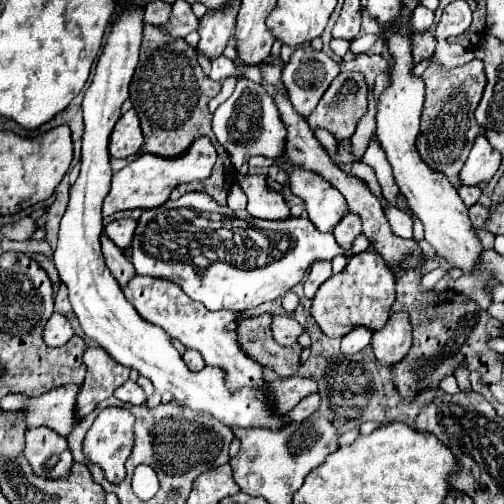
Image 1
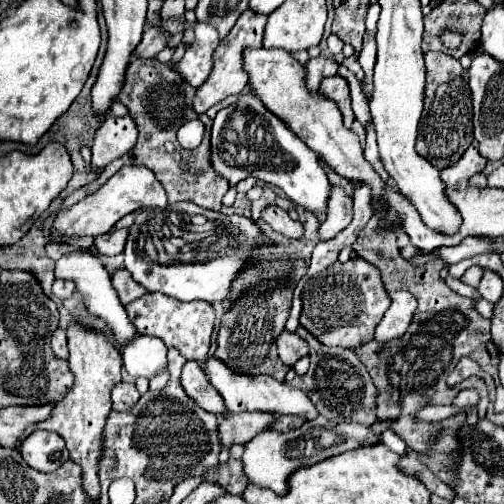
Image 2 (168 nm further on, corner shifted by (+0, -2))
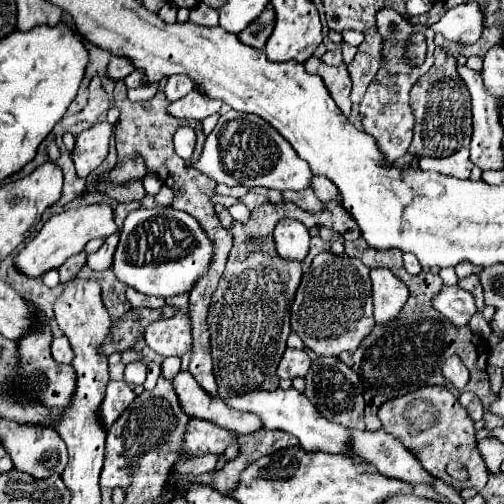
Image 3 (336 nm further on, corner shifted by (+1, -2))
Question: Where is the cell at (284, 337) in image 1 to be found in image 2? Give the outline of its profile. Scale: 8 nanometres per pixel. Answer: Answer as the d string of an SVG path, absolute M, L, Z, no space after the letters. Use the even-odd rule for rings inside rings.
M283 331L279 335L279 341L277 341L277 347L279 347L279 359L287 365L287 367L293 367L301 357L307 355L309 351L309 345L297 335L297 333L289 333L289 331Z

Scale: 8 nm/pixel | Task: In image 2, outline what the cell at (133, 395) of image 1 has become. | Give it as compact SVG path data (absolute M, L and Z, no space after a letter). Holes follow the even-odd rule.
M117 383L111 391L111 399L113 399L113 409L115 411L131 409L131 405L135 405L137 399L139 399L139 391L131 383Z

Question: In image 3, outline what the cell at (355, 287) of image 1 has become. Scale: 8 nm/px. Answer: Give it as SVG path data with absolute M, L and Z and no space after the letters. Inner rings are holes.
M332 251L318 253L308 273L302 275L302 283L296 291L292 303L292 331L304 341L308 349L312 349L318 355L330 357L330 355L340 355L342 351L358 349L358 345L372 331L372 327L374 327L374 317L372 317L372 293L370 293L370 267L348 255L334 255Z

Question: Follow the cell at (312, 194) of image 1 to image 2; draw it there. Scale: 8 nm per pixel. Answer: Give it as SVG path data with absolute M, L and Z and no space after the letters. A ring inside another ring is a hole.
M245 93L239 97L235 105L229 105L221 109L213 121L213 133L211 133L211 167L213 171L227 179L229 185L237 185L245 177L255 177L257 181L263 181L265 185L279 187L289 199L293 199L297 205L305 207L307 211L323 213L327 209L327 193L329 193L329 179L323 171L323 167L317 161L317 155L307 149L307 145L295 137L295 133L269 109L263 107L263 103L257 97L251 97L251 93Z

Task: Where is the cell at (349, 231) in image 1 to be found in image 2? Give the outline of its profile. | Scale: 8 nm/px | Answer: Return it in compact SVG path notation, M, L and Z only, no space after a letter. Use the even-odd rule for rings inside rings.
M331 185L327 199L327 221L319 227L319 235L323 239L331 239L341 233L353 217L353 199L337 185Z

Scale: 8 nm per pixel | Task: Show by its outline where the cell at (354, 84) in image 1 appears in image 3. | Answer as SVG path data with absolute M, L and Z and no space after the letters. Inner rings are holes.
M310 57L304 63L308 73L318 73L322 77L322 81L326 83L332 99L336 101L336 105L340 107L340 111L350 117L352 111L352 103L350 103L350 89L352 89L352 81L350 75L346 71L346 65L338 65L338 67L328 67L324 65L318 57Z

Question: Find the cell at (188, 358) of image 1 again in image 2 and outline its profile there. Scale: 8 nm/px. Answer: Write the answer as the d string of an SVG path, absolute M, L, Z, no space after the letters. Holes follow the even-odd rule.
M187 361L183 365L181 373L181 385L185 393L205 411L213 415L227 415L227 409L223 405L223 399L219 397L217 389L209 385L207 375L201 371L201 367L195 361Z

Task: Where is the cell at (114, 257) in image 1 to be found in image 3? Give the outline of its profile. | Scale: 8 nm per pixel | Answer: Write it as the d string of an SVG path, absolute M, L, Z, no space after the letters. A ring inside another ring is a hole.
M130 287L126 289L126 299L132 305L132 309L136 309L136 307L152 307L152 309L164 307L164 301L160 297L146 297L146 295L138 293L136 289L130 289Z

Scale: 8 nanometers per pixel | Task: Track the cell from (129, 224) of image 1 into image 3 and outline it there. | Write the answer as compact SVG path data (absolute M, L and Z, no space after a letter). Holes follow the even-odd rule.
M118 233L110 235L110 237L102 243L102 247L100 247L96 253L88 255L86 265L88 265L90 269L94 269L94 271L110 269L112 263L114 263L114 249L116 249L116 245L118 245Z

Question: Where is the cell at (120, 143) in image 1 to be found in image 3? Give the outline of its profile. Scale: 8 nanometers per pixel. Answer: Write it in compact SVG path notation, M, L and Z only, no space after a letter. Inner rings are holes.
M96 123L90 129L82 131L76 137L76 147L72 151L76 173L80 177L88 177L108 155L110 151L110 137L114 133L114 125Z

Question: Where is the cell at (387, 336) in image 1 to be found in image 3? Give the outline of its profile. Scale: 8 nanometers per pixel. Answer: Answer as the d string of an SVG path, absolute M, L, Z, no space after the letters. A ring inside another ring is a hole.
M372 269L372 291L374 291L374 319L378 325L394 321L402 307L406 305L410 291L406 285L394 277L388 269Z

